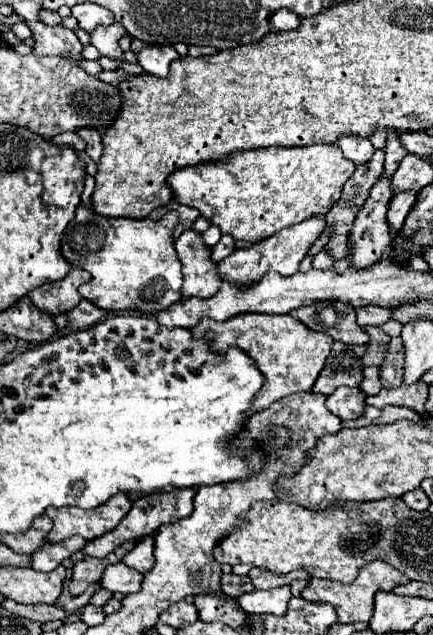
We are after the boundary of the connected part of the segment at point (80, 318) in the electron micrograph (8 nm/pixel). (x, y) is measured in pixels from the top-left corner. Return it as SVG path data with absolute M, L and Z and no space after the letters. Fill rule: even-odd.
M82 299L76 307L72 307L70 311L66 311L66 317L68 317L68 325L66 329L70 331L82 331L82 329L88 329L96 323L100 323L108 313L98 309L94 303Z

